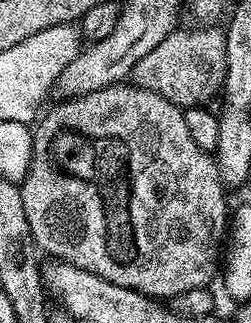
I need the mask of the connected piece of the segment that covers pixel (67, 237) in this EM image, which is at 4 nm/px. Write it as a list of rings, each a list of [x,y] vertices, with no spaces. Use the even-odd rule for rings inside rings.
[[[134,84],[106,86],[60,103],[60,106],[53,107],[47,115],[44,113],[34,127],[29,172],[19,186],[21,200],[25,204],[25,217],[29,219],[29,228],[33,232],[36,247],[44,255],[51,254],[47,256],[52,259],[68,262],[85,272],[91,272],[93,276],[99,276],[101,280],[109,280],[121,288],[136,290],[138,294],[146,294],[148,298],[156,300],[173,299],[181,292],[189,292],[189,288],[210,287],[211,281],[215,278],[215,269],[218,271],[221,266],[219,245],[224,245],[225,235],[229,230],[228,191],[221,180],[219,166],[215,163],[214,157],[201,149],[197,140],[193,140],[193,136],[189,136],[189,127],[185,124],[183,110],[165,100],[165,96]]]

